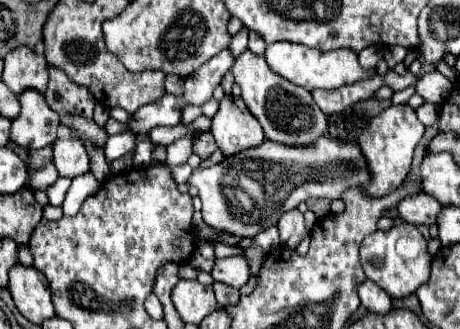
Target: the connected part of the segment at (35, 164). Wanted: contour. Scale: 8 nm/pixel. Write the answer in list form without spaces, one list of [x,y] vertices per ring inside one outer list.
[[[47,146],[43,150],[29,150],[29,166],[31,166],[31,170],[37,170],[37,168],[49,164],[49,162],[53,162],[53,148],[51,146]]]

